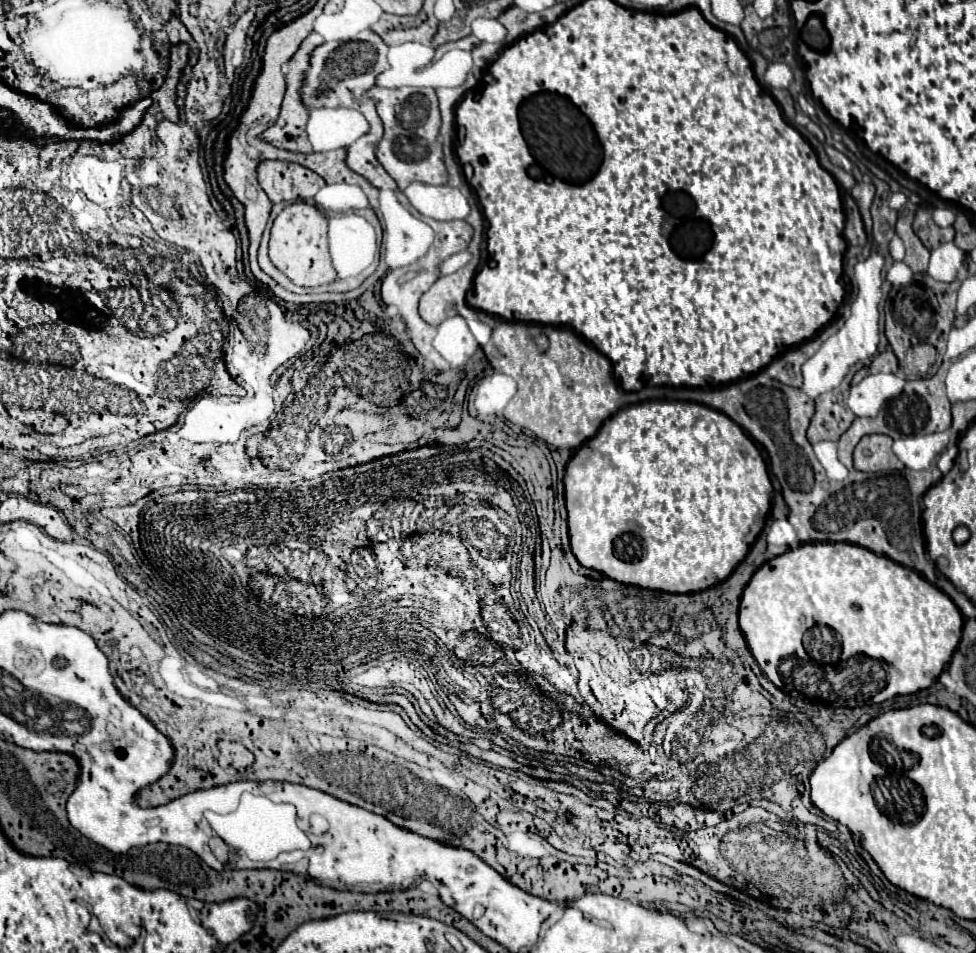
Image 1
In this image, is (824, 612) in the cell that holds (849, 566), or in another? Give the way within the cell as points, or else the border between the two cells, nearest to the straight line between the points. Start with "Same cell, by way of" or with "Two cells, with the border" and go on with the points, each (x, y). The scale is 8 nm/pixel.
Same cell, by way of (839, 590)

